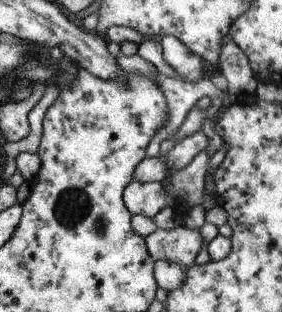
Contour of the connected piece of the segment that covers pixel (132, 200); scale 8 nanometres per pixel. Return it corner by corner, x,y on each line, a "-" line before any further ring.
132,180
125,188
123,198
132,215
147,218
153,218
171,204
171,199
160,182
140,183

